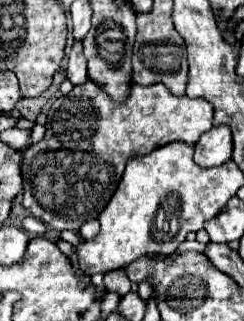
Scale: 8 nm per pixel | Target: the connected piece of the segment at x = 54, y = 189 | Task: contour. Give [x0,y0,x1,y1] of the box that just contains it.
[21,81,213,231]

